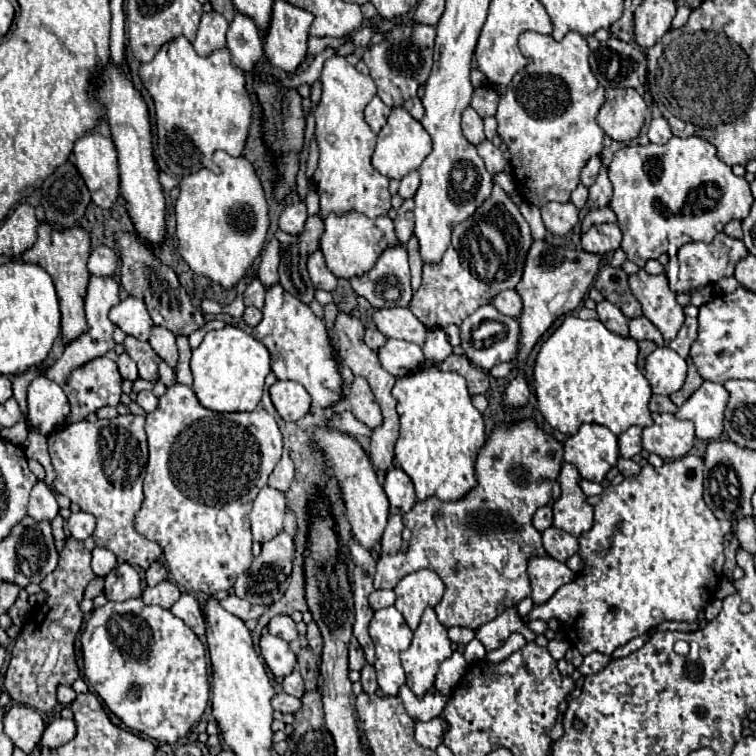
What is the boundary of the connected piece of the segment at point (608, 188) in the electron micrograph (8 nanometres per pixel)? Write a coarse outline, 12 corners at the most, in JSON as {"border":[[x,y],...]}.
{"border":[[602,166],[590,186],[592,208],[606,208],[612,198],[612,184]]}

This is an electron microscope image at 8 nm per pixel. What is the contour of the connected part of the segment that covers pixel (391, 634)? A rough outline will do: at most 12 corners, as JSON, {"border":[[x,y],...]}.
{"border":[[394,606],[374,612],[374,668],[386,696],[398,696],[406,674],[398,656],[412,630]]}

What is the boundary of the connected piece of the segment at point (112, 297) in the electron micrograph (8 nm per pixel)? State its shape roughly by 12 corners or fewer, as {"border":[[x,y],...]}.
{"border":[[90,276],[88,330],[72,340],[46,376],[66,382],[74,366],[114,348],[108,320],[120,302],[112,278]]}

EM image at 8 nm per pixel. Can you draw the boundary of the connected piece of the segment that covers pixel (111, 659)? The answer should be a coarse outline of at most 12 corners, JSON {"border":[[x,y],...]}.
{"border":[[108,602],[84,676],[172,744],[202,718],[206,652],[170,610]]}

